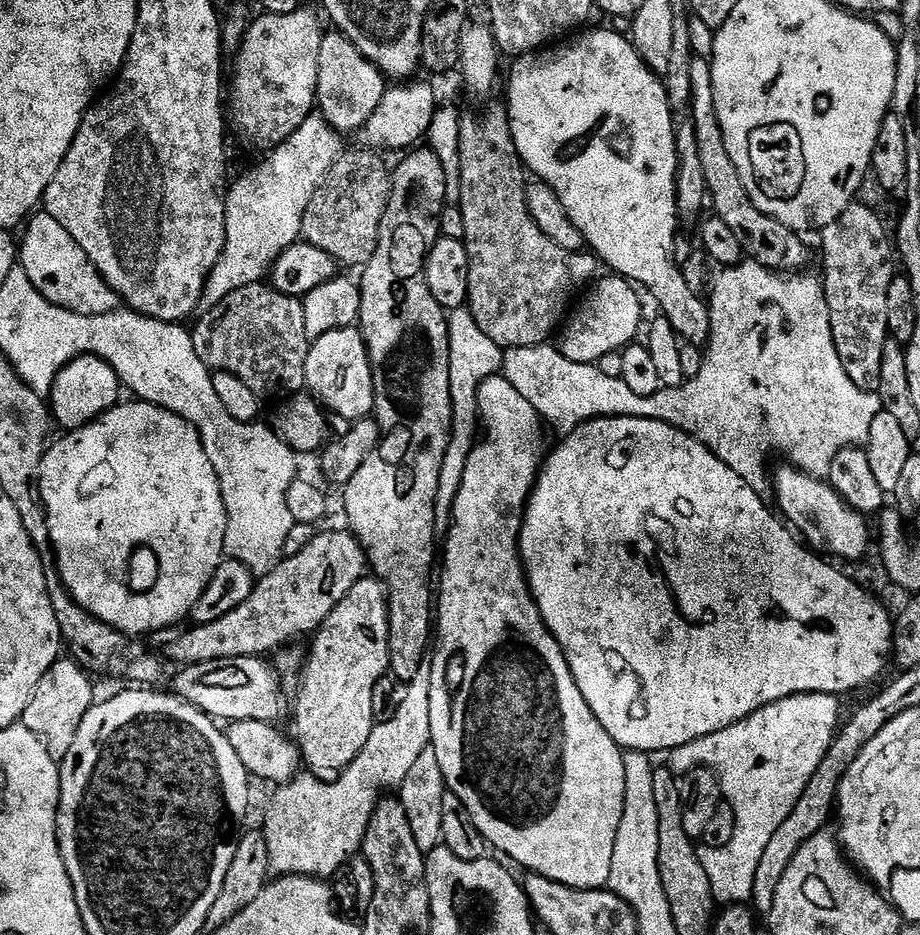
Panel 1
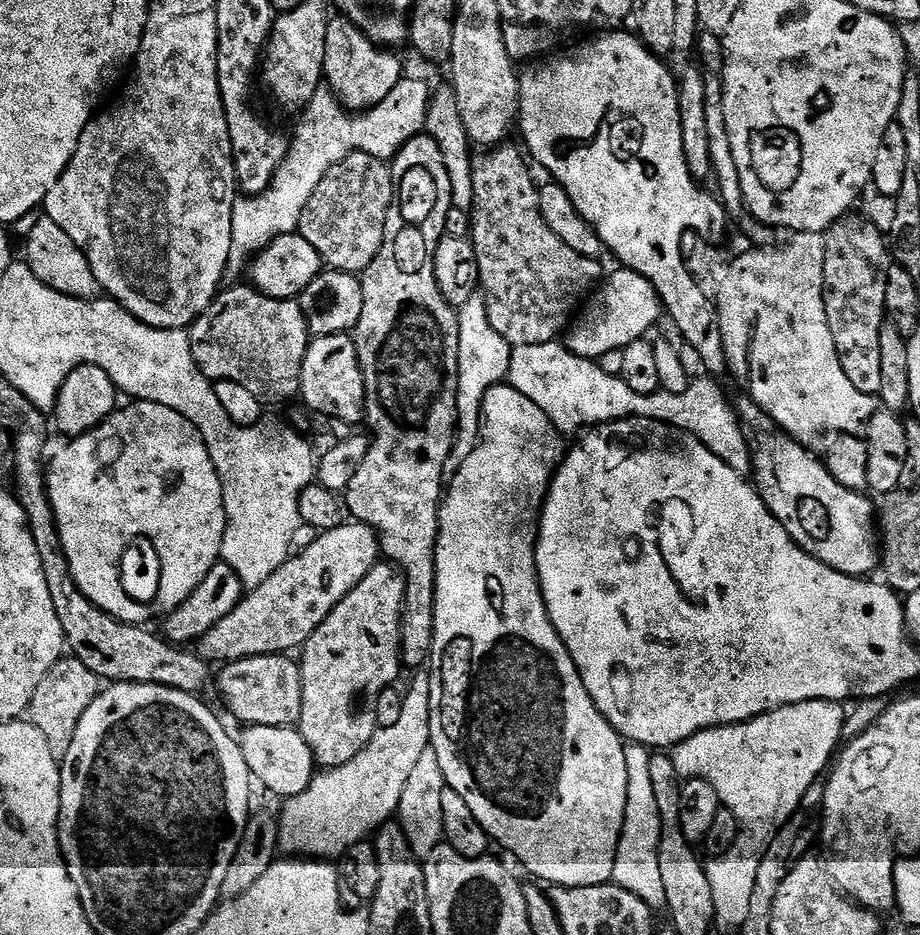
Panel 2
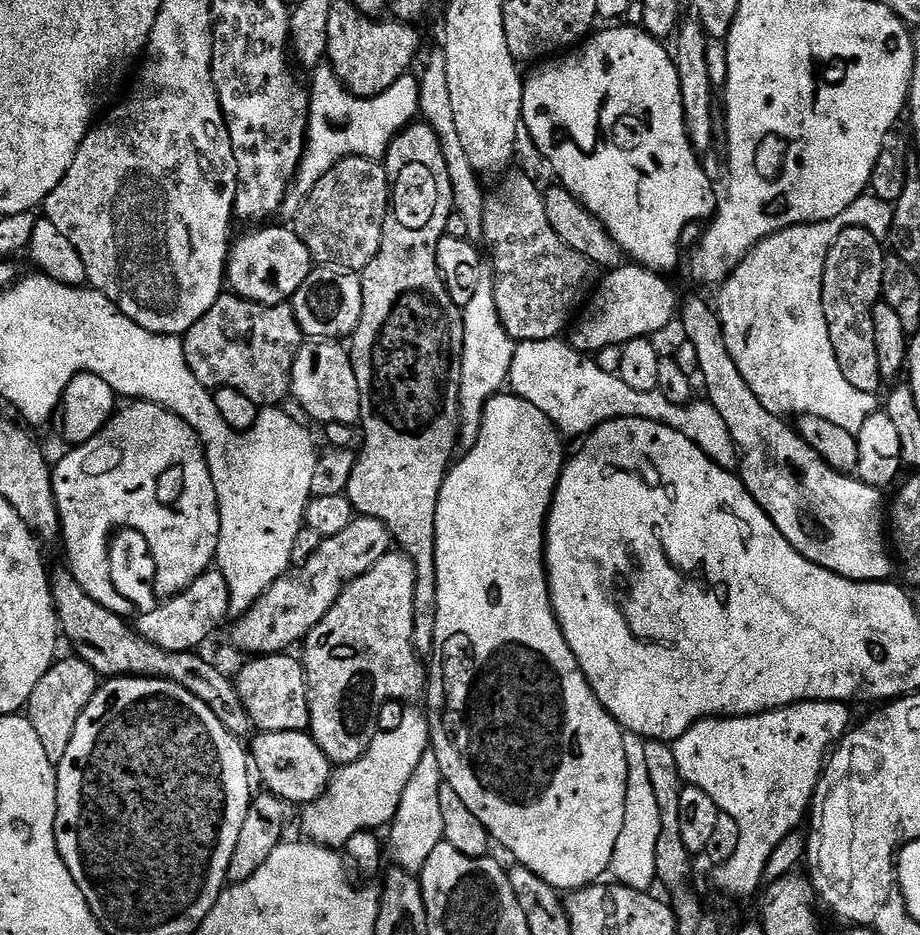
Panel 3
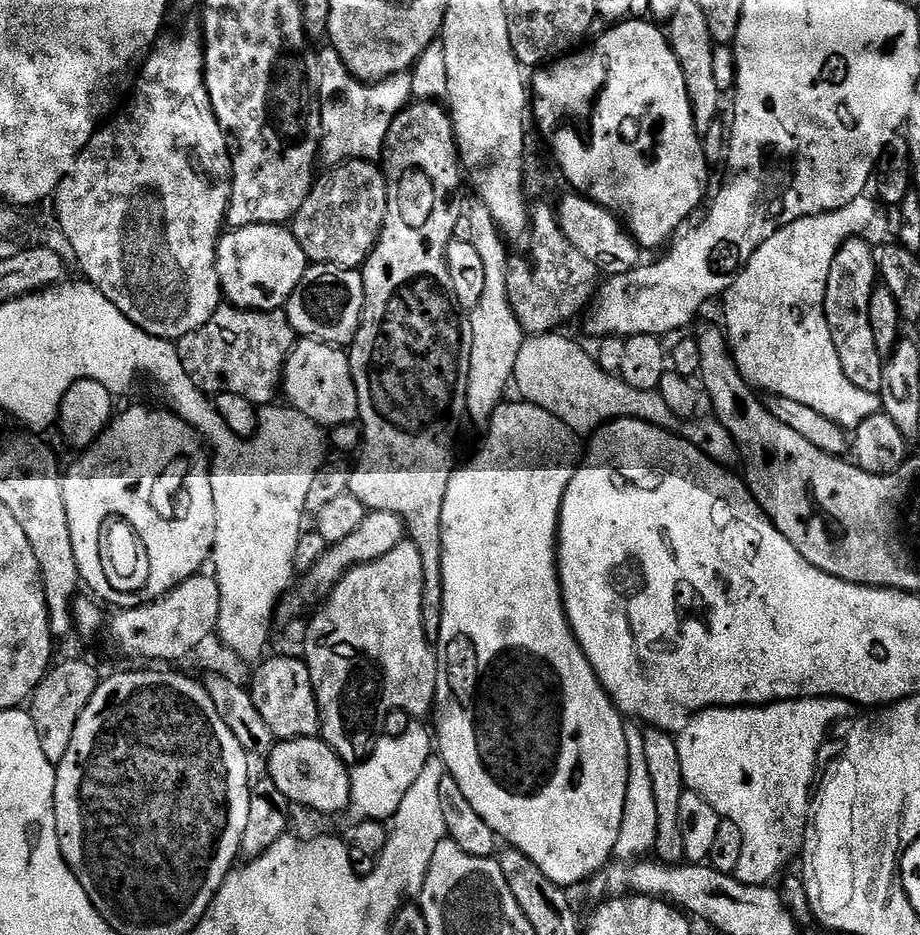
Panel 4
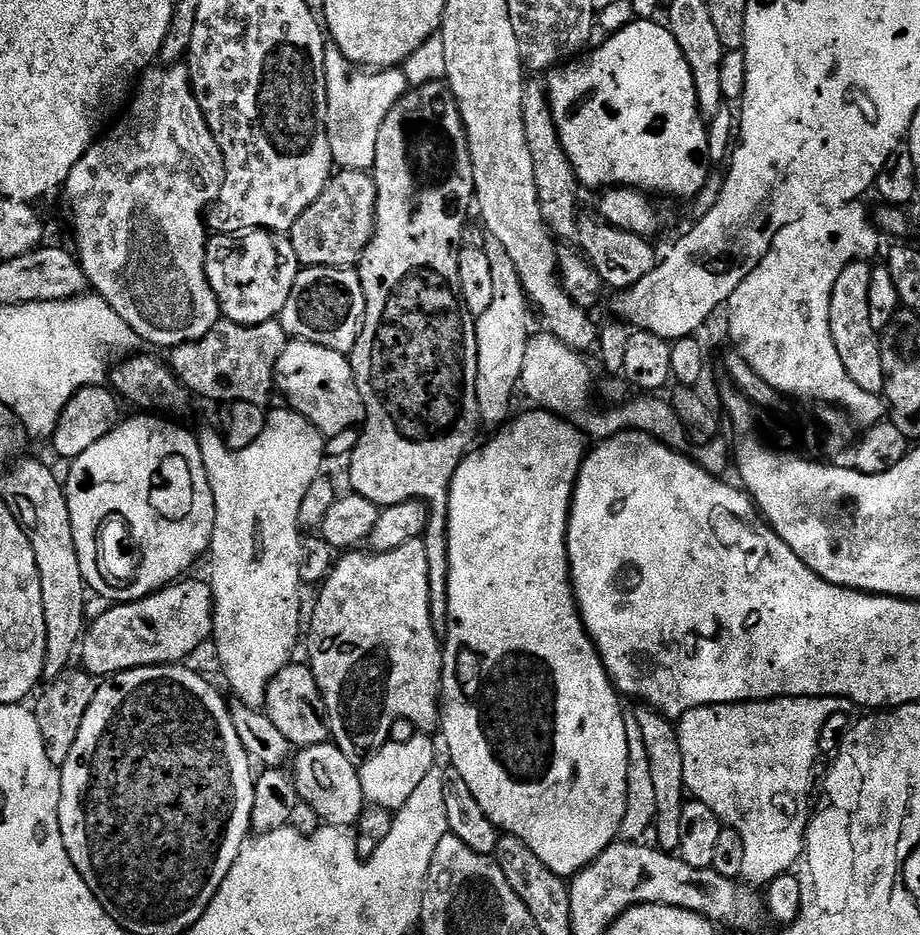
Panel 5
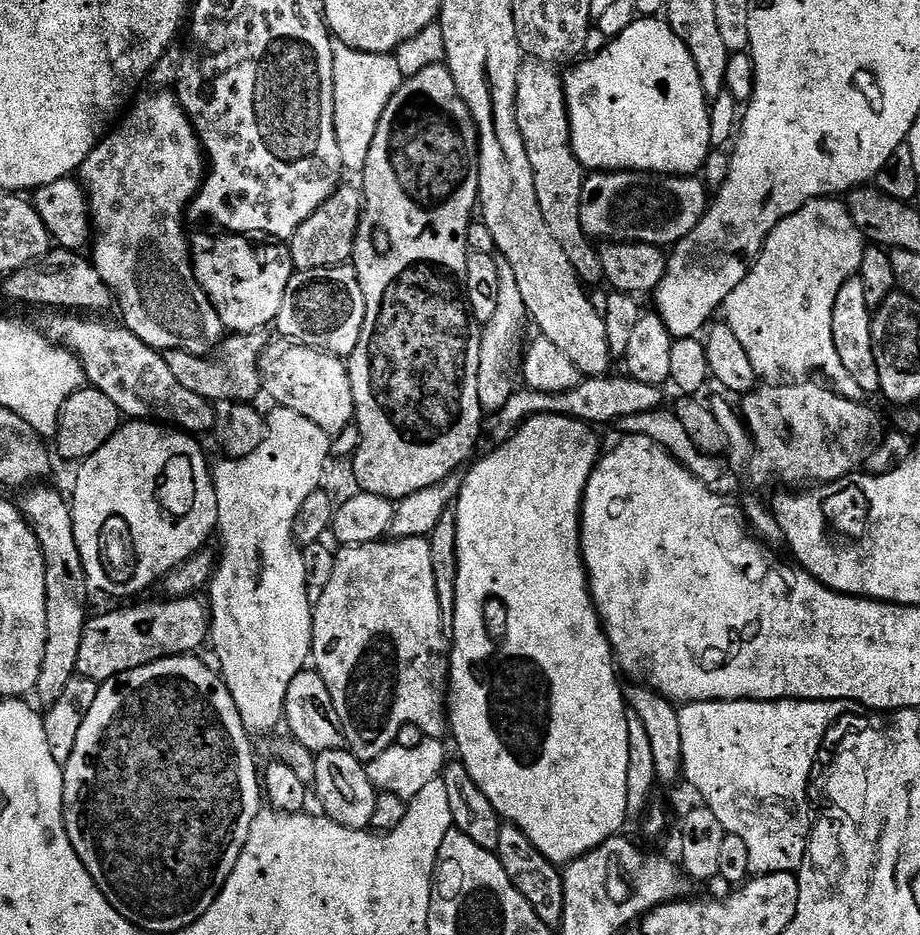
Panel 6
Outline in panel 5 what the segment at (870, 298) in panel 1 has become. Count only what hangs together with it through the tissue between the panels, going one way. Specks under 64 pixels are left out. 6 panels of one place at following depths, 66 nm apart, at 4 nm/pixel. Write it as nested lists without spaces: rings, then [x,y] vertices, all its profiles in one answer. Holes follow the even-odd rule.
[[[863,259],[848,264],[842,274],[838,274],[838,282],[834,282],[834,294],[830,298],[830,334],[834,338],[834,350],[838,350],[838,358],[842,358],[842,366],[846,366],[846,374],[866,394],[880,396],[884,390],[882,374],[882,350],[880,336],[870,326],[870,278],[873,265]]]

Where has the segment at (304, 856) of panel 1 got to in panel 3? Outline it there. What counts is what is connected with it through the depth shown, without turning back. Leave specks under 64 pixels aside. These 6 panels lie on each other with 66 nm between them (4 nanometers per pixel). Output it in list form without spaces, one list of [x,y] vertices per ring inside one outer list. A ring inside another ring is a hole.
[[[416,706],[409,707],[398,730],[377,731],[362,758],[341,765],[333,773],[327,791],[303,809],[302,826],[307,837],[325,848],[340,850],[355,834],[389,825],[400,809],[402,794],[415,776],[422,754],[429,751],[430,745],[427,715]]]

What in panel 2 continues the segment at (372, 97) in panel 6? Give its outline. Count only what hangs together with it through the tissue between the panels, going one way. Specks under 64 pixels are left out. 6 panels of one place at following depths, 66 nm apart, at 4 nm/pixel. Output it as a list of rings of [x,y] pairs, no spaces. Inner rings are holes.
[[[401,78],[398,86],[394,86],[394,90],[390,90],[390,94],[378,102],[378,106],[359,114],[343,108],[327,87],[322,86],[316,91],[314,98],[310,98],[308,105],[299,113],[300,125],[296,133],[291,133],[288,153],[282,166],[278,166],[270,186],[262,194],[241,195],[234,202],[227,271],[229,277],[238,275],[243,268],[245,271],[253,257],[270,246],[270,242],[297,231],[310,196],[336,163],[355,152],[365,152],[382,161],[391,161],[400,153],[400,148],[410,142],[410,138],[424,132],[430,87],[424,80],[408,79]]]

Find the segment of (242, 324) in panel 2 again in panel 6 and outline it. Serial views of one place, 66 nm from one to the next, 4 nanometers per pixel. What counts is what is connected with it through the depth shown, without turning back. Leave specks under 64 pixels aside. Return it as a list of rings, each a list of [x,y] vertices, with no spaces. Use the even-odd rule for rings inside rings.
[[[263,331],[233,333],[225,337],[217,347],[215,354],[207,357],[191,355],[186,351],[172,350],[164,354],[174,378],[186,390],[193,391],[204,400],[214,404],[218,402],[253,403],[263,391],[260,376],[260,354],[268,345],[268,338]]]

